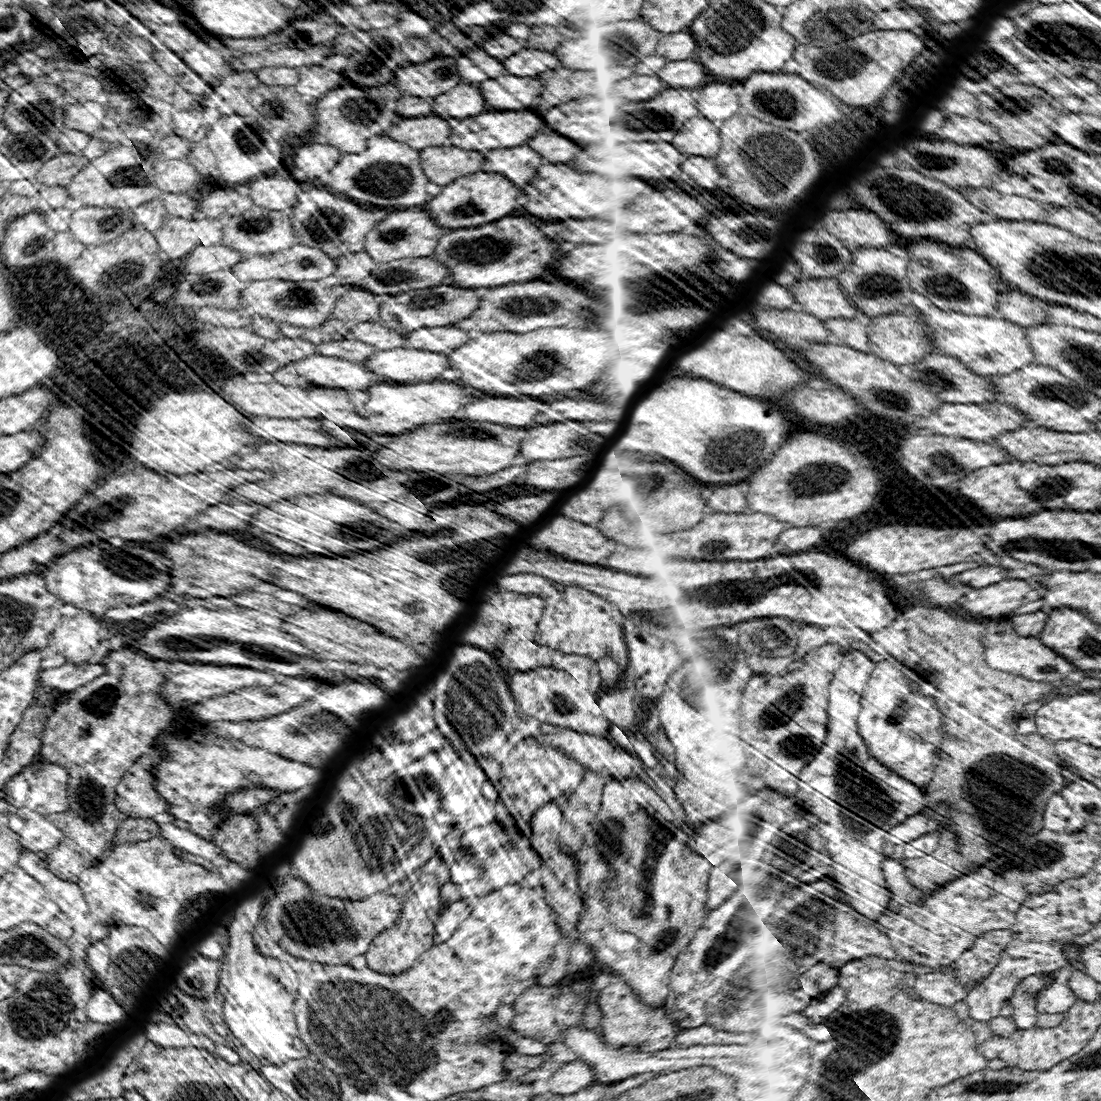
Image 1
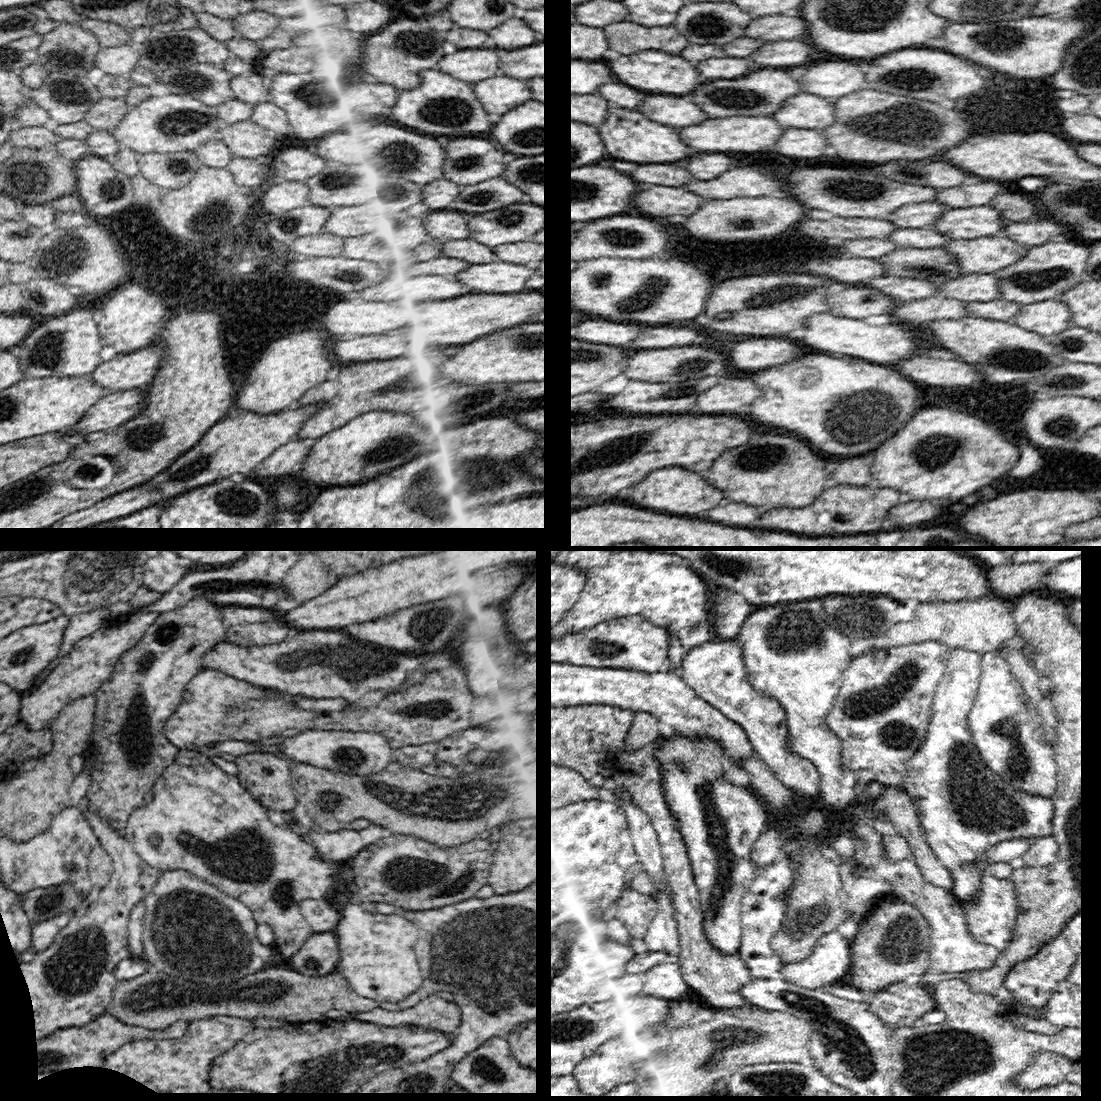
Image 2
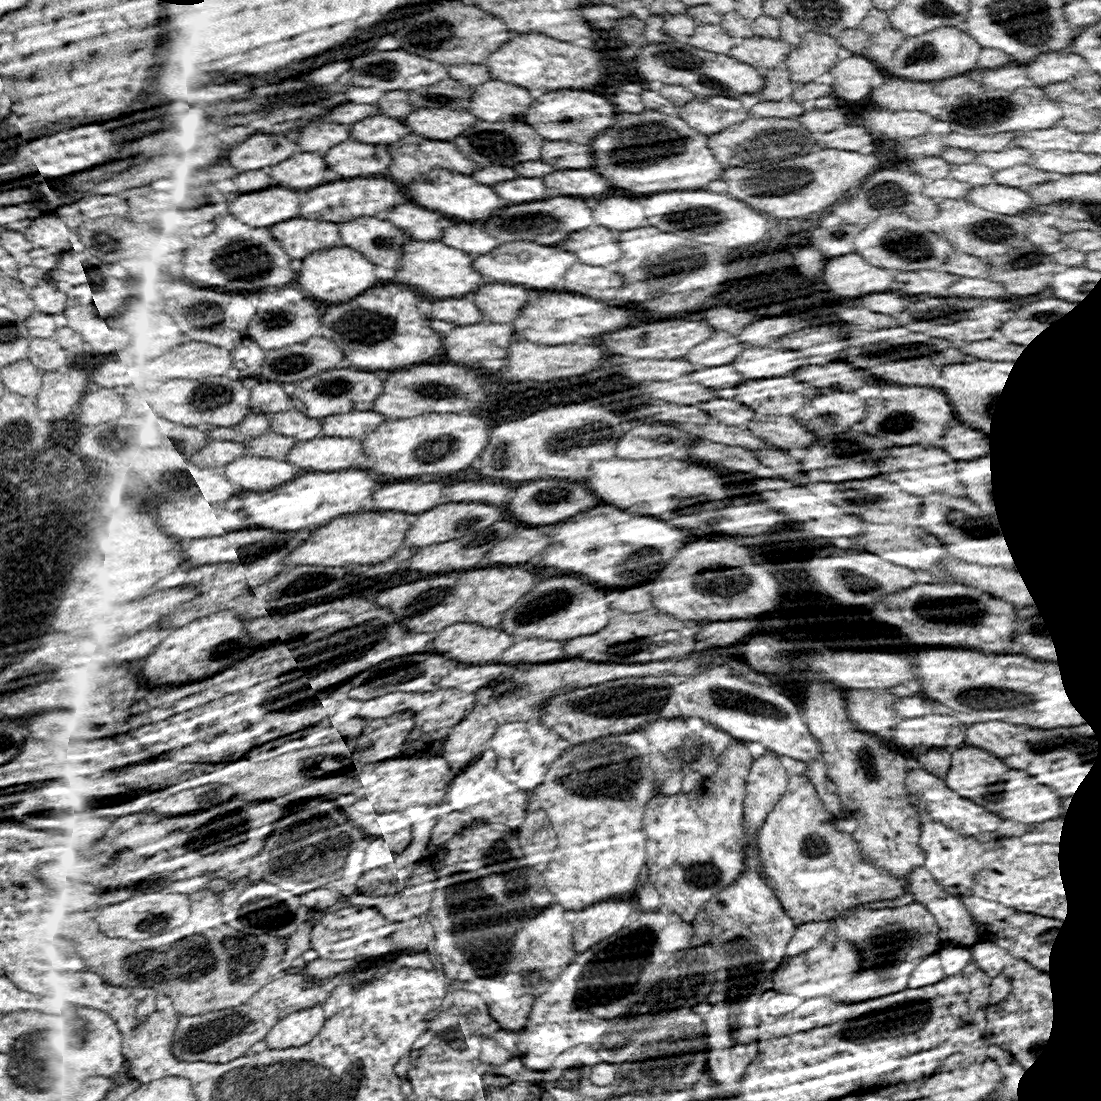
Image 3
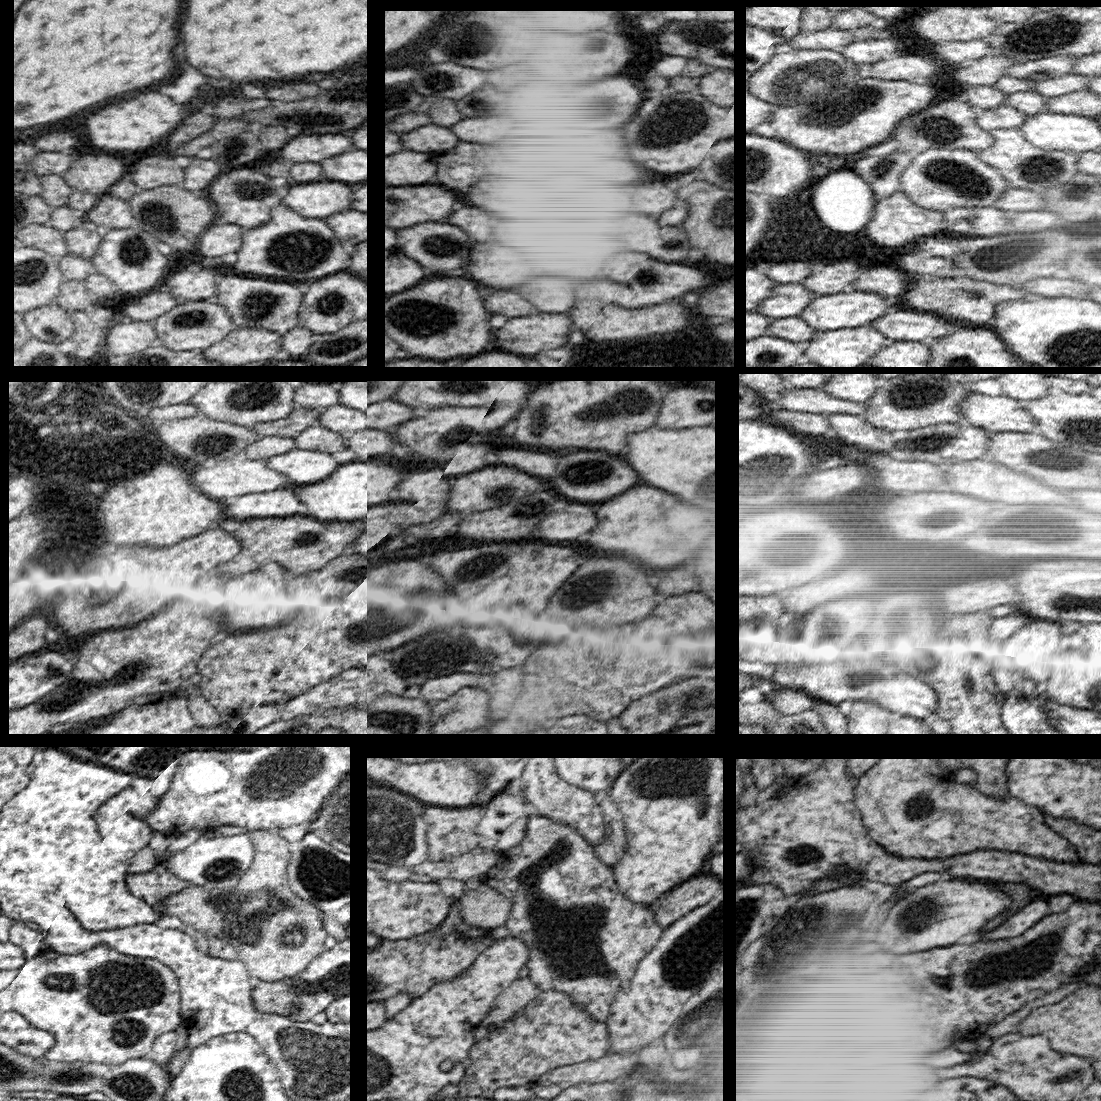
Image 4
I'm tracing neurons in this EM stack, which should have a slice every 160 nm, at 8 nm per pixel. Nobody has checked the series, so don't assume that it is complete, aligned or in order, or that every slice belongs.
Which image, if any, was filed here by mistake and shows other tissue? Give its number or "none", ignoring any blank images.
none

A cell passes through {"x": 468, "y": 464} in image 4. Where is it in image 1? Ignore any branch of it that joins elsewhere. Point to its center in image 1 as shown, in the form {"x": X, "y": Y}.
{"x": 516, "y": 412}

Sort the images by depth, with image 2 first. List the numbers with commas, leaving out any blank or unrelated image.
2, 1, 3, 4

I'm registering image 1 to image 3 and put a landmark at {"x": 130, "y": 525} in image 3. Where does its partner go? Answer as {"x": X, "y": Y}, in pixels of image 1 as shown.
{"x": 216, "y": 398}

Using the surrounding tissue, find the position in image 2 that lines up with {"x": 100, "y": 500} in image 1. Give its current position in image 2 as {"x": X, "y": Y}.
{"x": 218, "y": 440}

